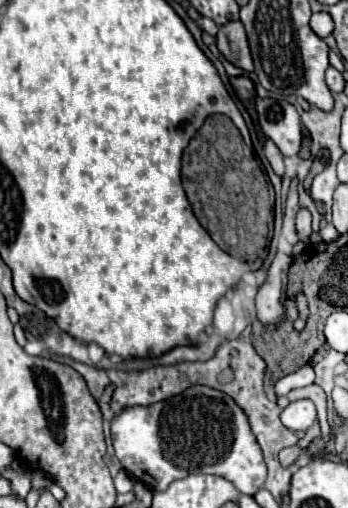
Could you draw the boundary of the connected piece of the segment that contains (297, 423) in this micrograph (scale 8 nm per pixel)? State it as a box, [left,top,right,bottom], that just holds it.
[281,400,317,432]

